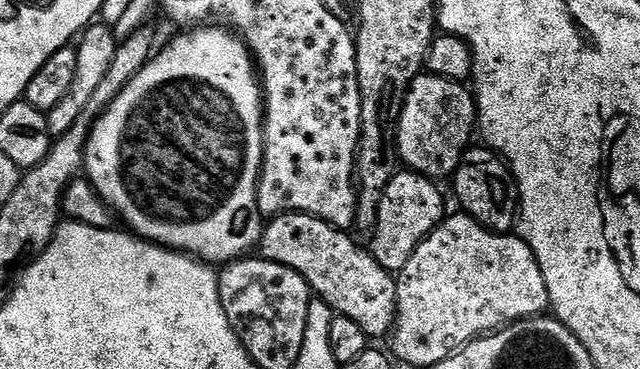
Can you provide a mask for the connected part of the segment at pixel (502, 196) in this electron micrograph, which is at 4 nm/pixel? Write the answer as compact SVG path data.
M470 148L465 151L457 173L452 175L453 194L464 213L471 215L481 226L494 230L497 234L510 233L517 225L519 195L517 182L509 163L500 154L488 149Z

